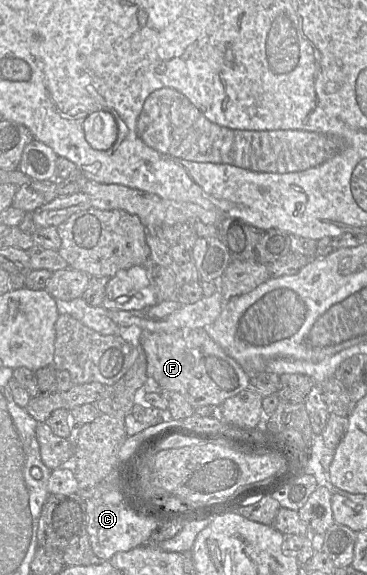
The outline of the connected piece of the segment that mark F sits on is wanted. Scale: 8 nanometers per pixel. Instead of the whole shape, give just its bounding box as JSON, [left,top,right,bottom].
[139,328,249,407]

